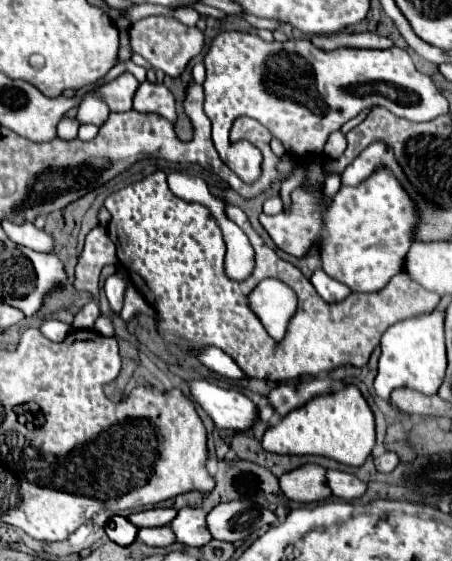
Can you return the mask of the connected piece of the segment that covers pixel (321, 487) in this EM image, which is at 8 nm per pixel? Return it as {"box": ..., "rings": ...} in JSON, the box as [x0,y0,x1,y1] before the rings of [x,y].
{"box":[279,463,331,503],"rings":[[[313,463],[301,465],[299,469],[285,473],[283,477],[279,477],[279,485],[287,499],[301,503],[323,501],[331,495],[325,479],[325,469]]]}

